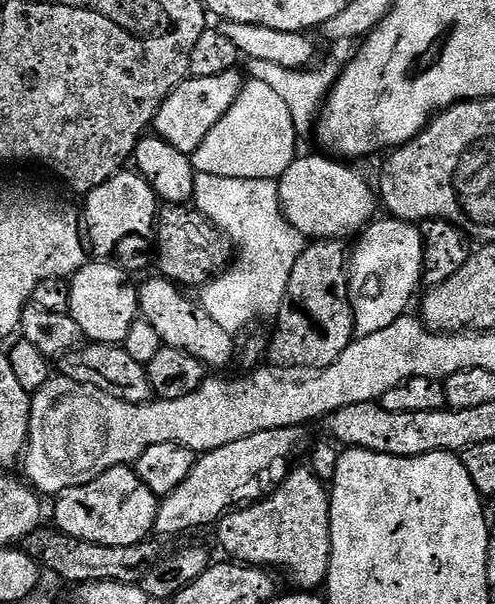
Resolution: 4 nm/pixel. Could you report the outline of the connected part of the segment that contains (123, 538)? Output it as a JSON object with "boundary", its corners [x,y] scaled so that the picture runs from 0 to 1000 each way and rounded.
{"boundary":[[[242,770],[174,803],[129,810],[107,843],[113,874],[176,899],[257,906],[295,894],[321,863],[321,825],[279,786],[275,775]]]}

